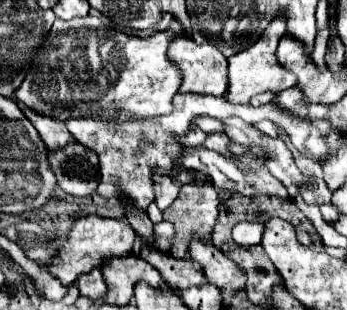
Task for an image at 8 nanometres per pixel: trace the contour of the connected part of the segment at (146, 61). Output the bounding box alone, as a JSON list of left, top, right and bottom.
[99,21,183,117]

